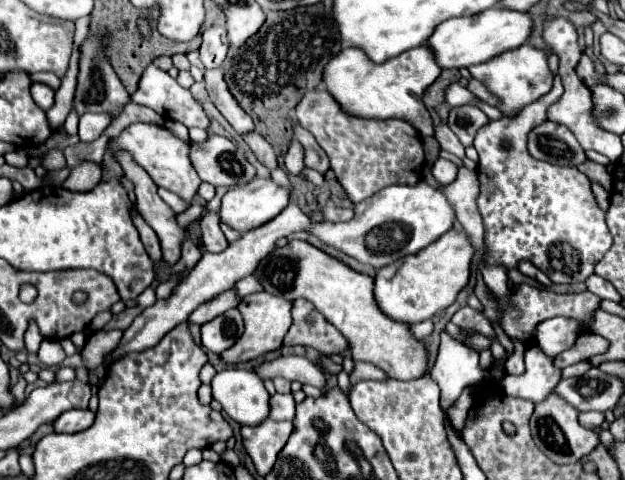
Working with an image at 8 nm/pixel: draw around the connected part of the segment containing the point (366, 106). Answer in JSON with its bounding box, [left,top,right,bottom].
[324,45,440,137]

